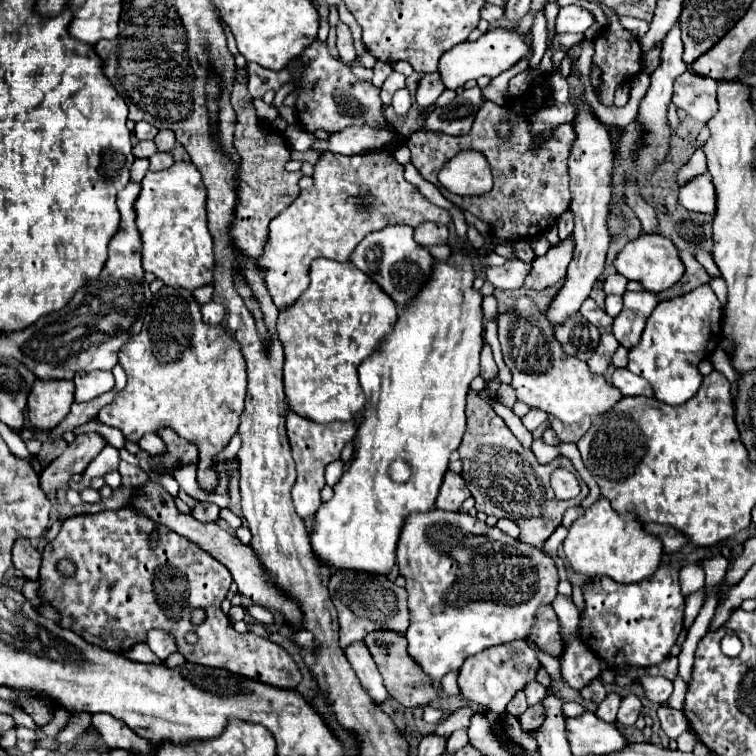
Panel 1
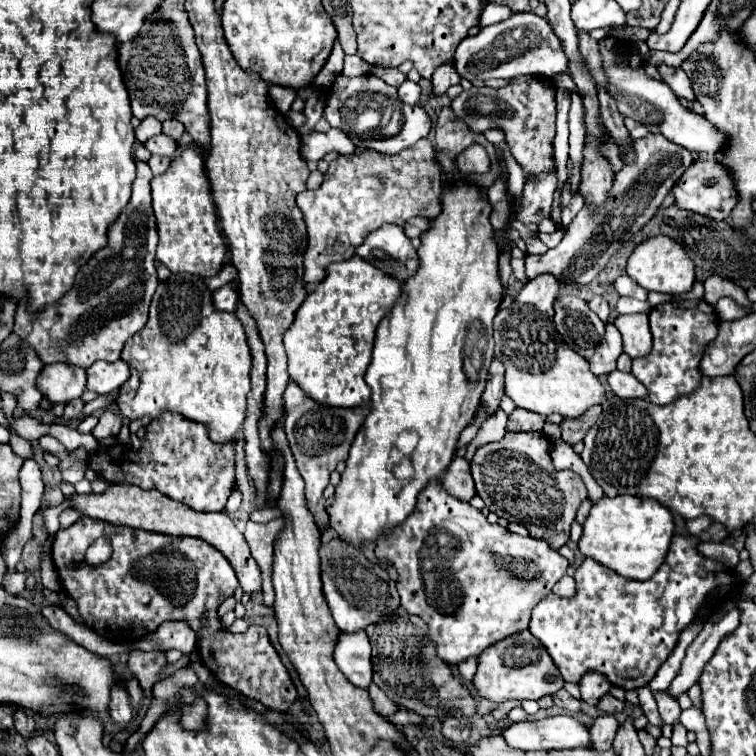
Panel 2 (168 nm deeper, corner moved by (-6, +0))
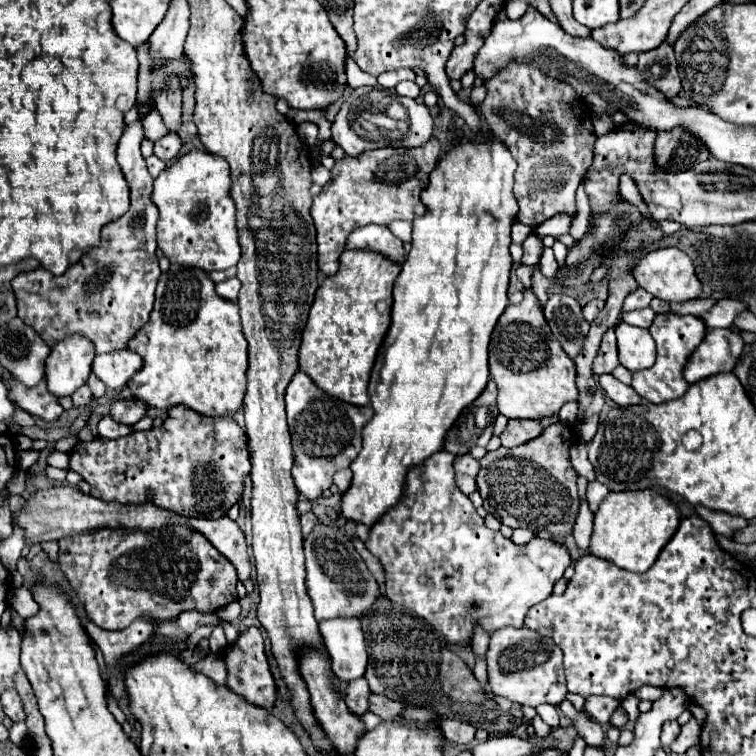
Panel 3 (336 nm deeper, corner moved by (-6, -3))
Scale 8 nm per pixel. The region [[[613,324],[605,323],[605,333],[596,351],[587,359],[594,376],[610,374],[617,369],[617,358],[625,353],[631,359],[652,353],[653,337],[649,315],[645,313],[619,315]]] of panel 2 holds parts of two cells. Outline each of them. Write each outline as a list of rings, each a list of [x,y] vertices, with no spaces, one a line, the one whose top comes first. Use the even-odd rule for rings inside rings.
[[[645,313],[619,315],[614,326],[622,336],[623,353],[631,359],[643,358],[652,353],[653,337],[649,326],[649,315]]]
[[[610,322],[605,323],[605,333],[596,351],[587,359],[590,373],[594,376],[610,374],[617,369],[617,358],[623,354],[622,336],[618,328]]]

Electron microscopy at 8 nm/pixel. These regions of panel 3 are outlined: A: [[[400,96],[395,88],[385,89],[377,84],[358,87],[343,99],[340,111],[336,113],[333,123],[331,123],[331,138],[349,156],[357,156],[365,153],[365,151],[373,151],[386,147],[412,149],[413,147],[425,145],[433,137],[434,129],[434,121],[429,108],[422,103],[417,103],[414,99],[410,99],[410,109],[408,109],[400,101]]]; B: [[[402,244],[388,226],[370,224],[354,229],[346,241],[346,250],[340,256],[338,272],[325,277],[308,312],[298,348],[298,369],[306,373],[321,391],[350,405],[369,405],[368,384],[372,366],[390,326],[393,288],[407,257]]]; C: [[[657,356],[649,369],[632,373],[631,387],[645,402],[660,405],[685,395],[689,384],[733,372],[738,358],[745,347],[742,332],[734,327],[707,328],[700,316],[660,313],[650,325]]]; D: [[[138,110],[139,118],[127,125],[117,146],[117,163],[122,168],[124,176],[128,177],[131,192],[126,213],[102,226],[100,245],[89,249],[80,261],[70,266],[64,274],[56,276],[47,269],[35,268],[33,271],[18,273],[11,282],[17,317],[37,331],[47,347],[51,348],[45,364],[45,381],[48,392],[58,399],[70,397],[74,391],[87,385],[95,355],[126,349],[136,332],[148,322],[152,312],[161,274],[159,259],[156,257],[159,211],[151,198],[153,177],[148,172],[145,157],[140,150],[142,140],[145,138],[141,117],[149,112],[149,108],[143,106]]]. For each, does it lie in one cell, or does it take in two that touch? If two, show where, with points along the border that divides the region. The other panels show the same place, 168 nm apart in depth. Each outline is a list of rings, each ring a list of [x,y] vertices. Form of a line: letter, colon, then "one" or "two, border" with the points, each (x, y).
A: one
B: two, border (346, 249), (372, 250), (400, 266)
C: two, border (707, 328), (705, 335), (691, 353), (683, 368), (683, 377), (689, 383)
D: two, border (50, 347), (58, 340), (67, 336), (82, 334), (91, 343), (96, 354)

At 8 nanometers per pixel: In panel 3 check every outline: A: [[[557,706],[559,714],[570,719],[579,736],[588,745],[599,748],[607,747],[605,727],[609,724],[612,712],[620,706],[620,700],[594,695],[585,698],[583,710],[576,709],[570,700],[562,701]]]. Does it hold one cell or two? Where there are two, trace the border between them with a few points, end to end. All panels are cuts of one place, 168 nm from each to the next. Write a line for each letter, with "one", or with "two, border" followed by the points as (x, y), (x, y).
A: two, border (583, 709), (592, 719), (604, 727)

